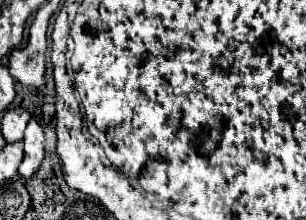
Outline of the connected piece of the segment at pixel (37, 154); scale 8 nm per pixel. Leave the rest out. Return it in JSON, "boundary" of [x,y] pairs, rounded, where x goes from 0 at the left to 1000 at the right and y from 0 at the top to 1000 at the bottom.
{"boundary":[[[98,541],[78,595],[78,723],[59,759],[72,814],[98,814],[144,723],[144,595],[118,541]]]}

